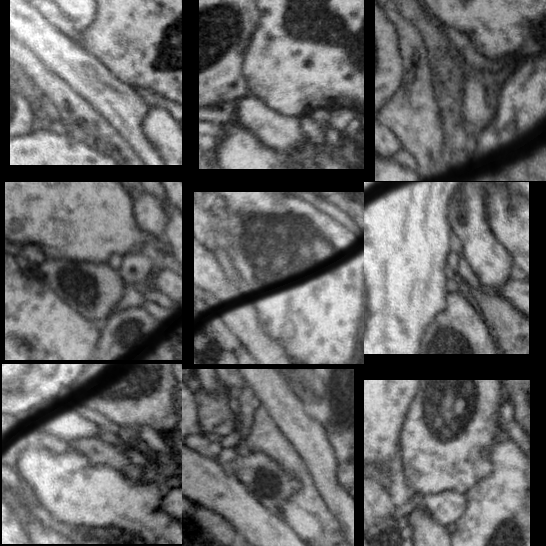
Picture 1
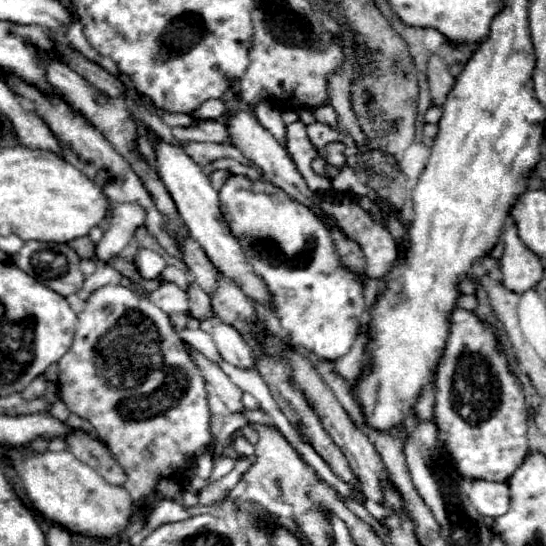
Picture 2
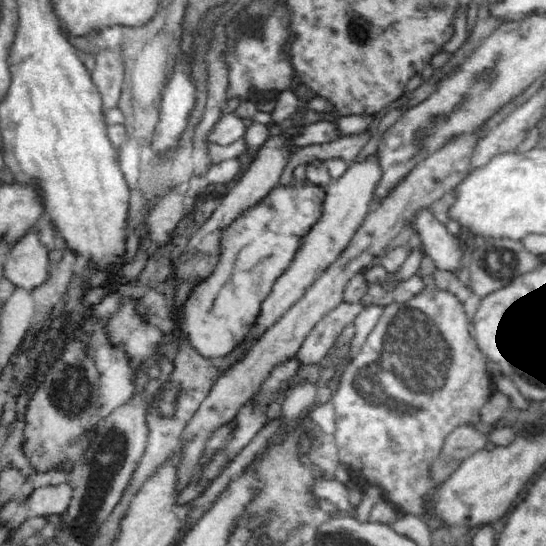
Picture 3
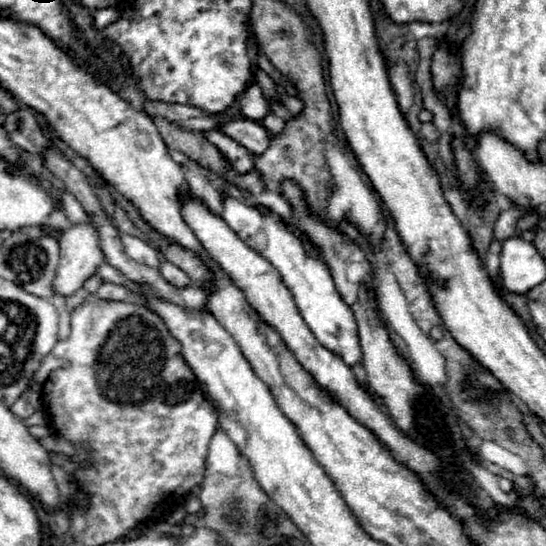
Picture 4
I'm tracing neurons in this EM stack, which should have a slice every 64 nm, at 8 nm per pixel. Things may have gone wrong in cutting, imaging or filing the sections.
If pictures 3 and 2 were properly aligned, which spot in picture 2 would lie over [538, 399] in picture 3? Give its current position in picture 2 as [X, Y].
[7, 399]

